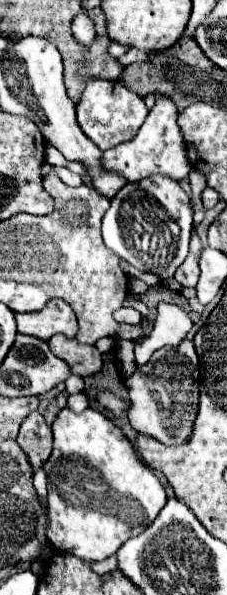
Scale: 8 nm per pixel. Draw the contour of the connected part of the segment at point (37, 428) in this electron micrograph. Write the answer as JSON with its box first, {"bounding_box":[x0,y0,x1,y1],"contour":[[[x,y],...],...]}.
{"bounding_box":[17,411,53,471],"contour":[[[33,411],[23,421],[19,435],[17,435],[17,443],[23,449],[23,453],[27,455],[33,471],[41,469],[43,463],[49,459],[53,435],[51,435],[51,429],[47,427],[47,423],[39,411]]]}

